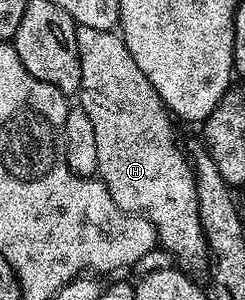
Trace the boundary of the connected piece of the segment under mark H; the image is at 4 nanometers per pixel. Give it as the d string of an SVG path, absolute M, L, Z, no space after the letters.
M79 26L76 29L78 54L82 66L82 82L78 93L79 107L94 125L94 139L98 145L99 179L110 190L114 202L124 212L146 214L148 221L156 227L159 247L165 248L173 256L177 265L193 270L205 263L208 243L204 241L204 231L200 229L198 198L196 197L196 174L192 171L189 157L182 144L176 141L173 117L160 99L160 95L150 86L146 74L138 70L138 62L130 58L124 38L119 31L107 28L94 30L94 26Z

